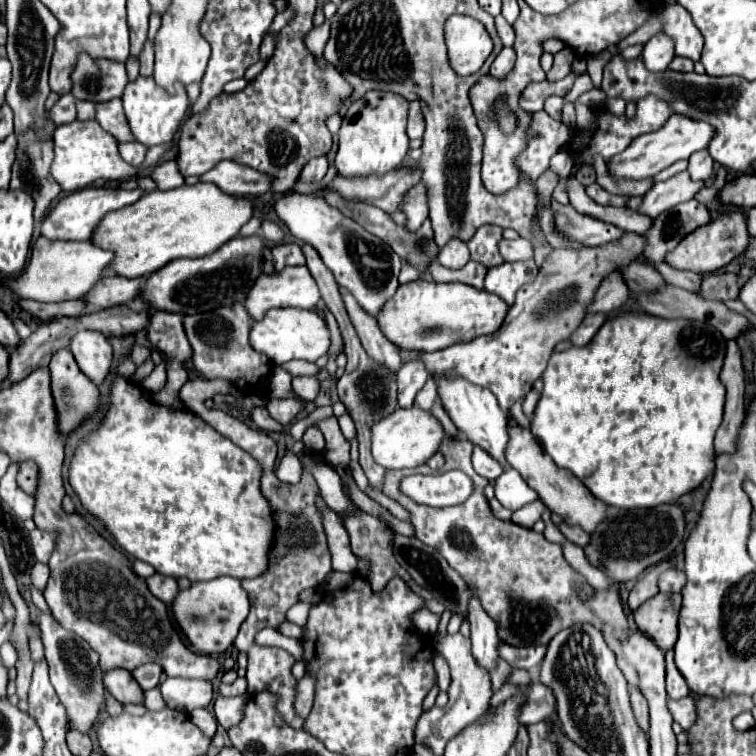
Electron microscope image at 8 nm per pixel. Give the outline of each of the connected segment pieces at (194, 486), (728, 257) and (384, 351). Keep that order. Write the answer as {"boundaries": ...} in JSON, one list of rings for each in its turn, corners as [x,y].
{"boundaries":[[[[151,312],[149,314],[149,326],[147,326],[147,340],[166,356],[166,370],[171,369],[171,372],[167,372],[167,377],[169,378],[167,378],[163,392],[153,394],[153,392],[147,392],[147,390],[139,390],[129,380],[117,378],[113,382],[113,388],[111,388],[111,412],[105,418],[105,422],[101,424],[101,428],[77,448],[77,452],[73,456],[73,462],[71,462],[71,468],[69,468],[69,482],[71,482],[73,490],[75,490],[75,494],[79,496],[81,504],[89,512],[93,512],[107,526],[107,530],[113,534],[113,538],[119,542],[119,546],[125,548],[137,560],[143,560],[143,562],[151,564],[159,574],[173,576],[173,578],[189,578],[191,582],[205,582],[205,580],[213,580],[217,576],[233,576],[237,580],[257,578],[257,576],[267,572],[269,552],[271,552],[271,548],[275,544],[275,536],[273,534],[277,532],[277,524],[273,520],[273,508],[271,508],[271,504],[267,502],[267,498],[259,490],[261,468],[245,450],[237,448],[229,438],[221,436],[217,430],[213,430],[205,420],[201,420],[193,412],[179,414],[181,408],[183,408],[183,404],[179,400],[179,388],[189,380],[187,370],[185,370],[185,362],[191,358],[191,346],[187,342],[187,336],[185,336],[183,316],[181,314],[173,314],[173,312]]],[[[723,214],[719,220],[713,220],[697,230],[693,230],[689,236],[685,236],[677,248],[665,254],[665,262],[675,270],[691,270],[697,274],[709,274],[723,266],[727,266],[737,254],[741,254],[749,244],[749,234],[745,226],[743,214]]],[[[339,286],[339,292],[341,292],[341,298],[343,298],[343,304],[345,304],[345,310],[349,314],[349,320],[351,324],[355,326],[357,330],[357,336],[365,348],[365,352],[383,362],[387,368],[391,368],[393,372],[397,372],[401,368],[401,356],[399,356],[399,348],[395,344],[391,344],[379,330],[377,326],[377,320],[367,314],[359,304],[357,300],[351,296],[349,290],[341,288]]]]}

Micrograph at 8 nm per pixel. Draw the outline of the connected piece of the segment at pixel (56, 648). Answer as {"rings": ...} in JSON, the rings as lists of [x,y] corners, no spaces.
{"rings":[[[39,612],[37,618],[41,626],[41,638],[45,644],[45,658],[49,664],[51,684],[61,704],[67,708],[69,730],[79,730],[87,734],[97,724],[101,708],[105,704],[105,686],[103,686],[105,672],[99,668],[97,652],[89,644],[85,644],[85,640],[77,638],[73,632],[67,632],[61,626],[57,626],[57,620],[51,614]]]}

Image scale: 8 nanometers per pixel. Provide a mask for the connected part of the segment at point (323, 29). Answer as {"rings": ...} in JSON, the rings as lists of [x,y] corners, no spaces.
{"rings":[[[325,20],[321,26],[313,28],[307,38],[305,38],[305,44],[309,46],[309,50],[315,54],[315,56],[321,56],[323,54],[323,48],[329,40],[329,32],[331,32],[331,20]]]}

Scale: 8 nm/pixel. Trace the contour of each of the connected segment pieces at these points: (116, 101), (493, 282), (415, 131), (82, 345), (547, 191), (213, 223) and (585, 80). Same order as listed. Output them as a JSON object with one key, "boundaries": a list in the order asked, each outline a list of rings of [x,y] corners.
{"boundaries":[[[[113,98],[109,102],[101,102],[97,104],[97,116],[95,120],[107,130],[111,132],[119,142],[133,142],[133,134],[129,130],[129,122],[125,118],[123,106],[121,106],[121,98]]],[[[517,260],[517,262],[503,262],[501,266],[489,268],[485,276],[485,290],[505,300],[509,306],[515,300],[515,292],[531,284],[539,274],[539,266],[535,260]]],[[[413,100],[409,106],[411,106],[411,110],[409,110],[407,136],[413,140],[413,138],[421,138],[421,136],[423,136],[425,122],[423,122],[423,110],[421,110],[421,104],[419,104],[419,100]]],[[[81,330],[71,340],[69,350],[87,378],[91,378],[95,384],[103,384],[107,380],[113,368],[113,348],[103,334]]],[[[551,170],[543,172],[537,178],[535,186],[537,186],[537,194],[541,196],[541,206],[551,206],[551,192],[557,186],[557,182],[559,182],[559,176],[555,172],[551,172]]],[[[211,182],[195,186],[183,184],[173,190],[153,190],[143,194],[135,204],[107,212],[89,238],[95,246],[113,252],[113,260],[105,272],[125,278],[149,276],[165,262],[177,258],[205,256],[229,242],[245,222],[253,216],[253,206],[245,198],[223,194]]],[[[585,72],[585,74],[581,74],[577,80],[575,80],[575,86],[571,88],[571,92],[567,94],[567,102],[573,102],[575,98],[579,98],[583,92],[587,92],[587,90],[593,90],[595,88],[595,84],[591,82],[591,76]]]]}

